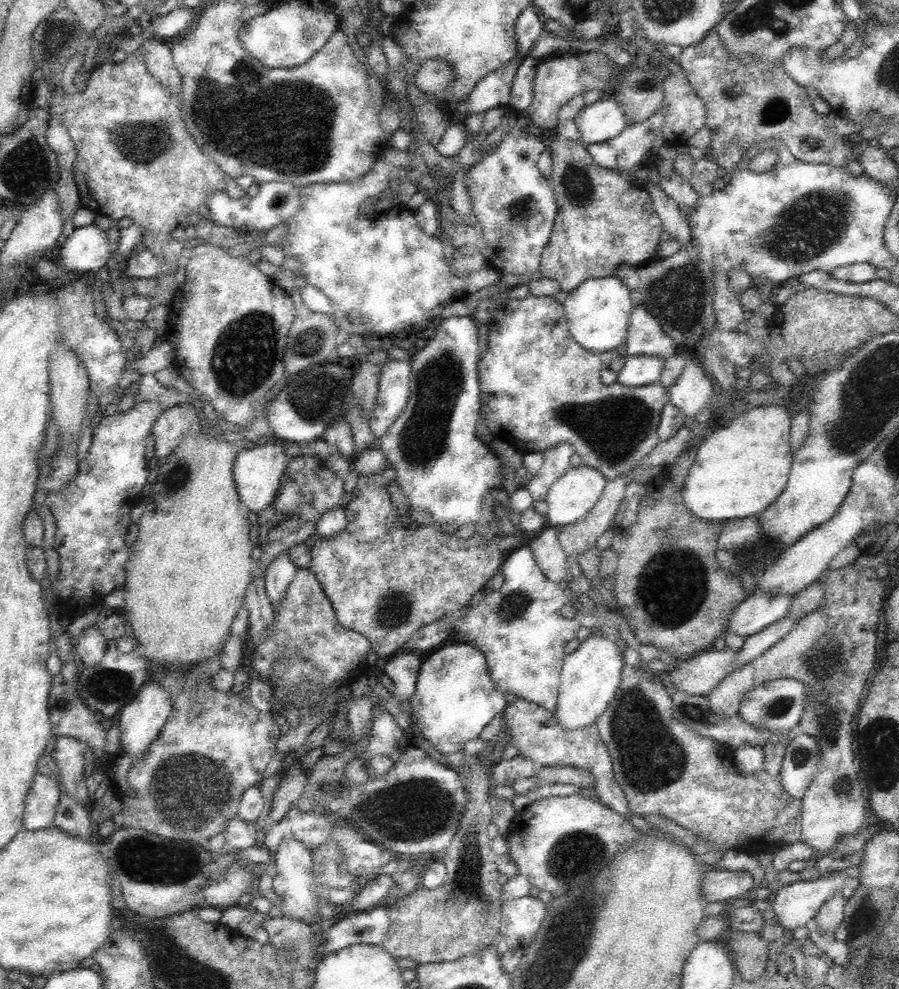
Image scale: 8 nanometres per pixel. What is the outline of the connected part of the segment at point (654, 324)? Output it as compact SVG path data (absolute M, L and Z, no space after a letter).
M636 307L628 328L629 356L658 356L665 360L676 354L677 345L662 328L657 319Z

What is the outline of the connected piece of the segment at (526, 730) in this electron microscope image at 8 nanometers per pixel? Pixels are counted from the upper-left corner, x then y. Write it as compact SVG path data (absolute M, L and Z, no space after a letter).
M517 698L516 702L507 703L502 717L503 725L510 728L511 743L518 748L520 755L540 762L542 766L575 766L591 772L596 782L595 799L612 811L630 818L632 813L624 792L615 781L612 757L607 751L607 744L599 735L595 722L581 729L566 730L558 724L553 712L548 712L545 708L521 698Z

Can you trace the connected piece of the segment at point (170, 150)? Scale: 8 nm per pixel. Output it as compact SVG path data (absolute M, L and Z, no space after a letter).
M145 43L134 53L128 54L127 58L122 62L115 63L112 58L106 58L101 65L96 66L88 75L83 76L87 85L86 89L82 90L82 92L79 91L75 94L66 95L61 85L58 85L52 90L46 108L49 112L50 119L60 119L62 125L68 130L74 141L76 147L76 158L73 164L74 180L76 181L76 186L78 186L79 204L82 204L81 208L91 210L95 215L107 216L114 220L122 221L123 223L128 221L135 222L143 228L143 232L151 230L156 234L157 243L166 239L174 228L180 226L190 212L196 212L201 204L205 204L210 192L216 192L216 190L224 191L224 188L226 188L226 175L219 165L210 159L202 148L194 143L192 135L187 131L181 100L178 97L174 97L170 93L170 89L164 87L159 80L156 80L148 72L147 66L145 65L144 51Z

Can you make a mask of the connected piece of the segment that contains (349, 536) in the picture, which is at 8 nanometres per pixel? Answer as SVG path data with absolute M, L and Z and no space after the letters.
M380 473L359 475L355 497L345 508L344 530L330 538L318 536L311 546L308 566L317 576L324 595L330 599L341 626L359 632L381 657L392 657L399 652L422 626L469 605L473 596L484 590L485 584L502 566L506 554L496 547L496 535L492 532L489 540L478 531L470 538L460 538L457 534L446 534L437 522L419 526L410 519L410 513L406 514L407 509L397 507L391 501L389 485L390 482L384 484Z

